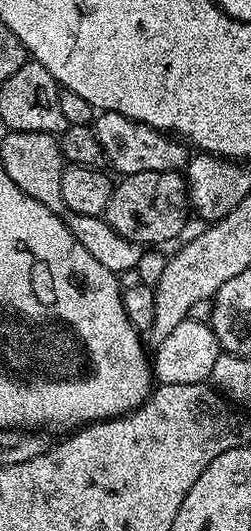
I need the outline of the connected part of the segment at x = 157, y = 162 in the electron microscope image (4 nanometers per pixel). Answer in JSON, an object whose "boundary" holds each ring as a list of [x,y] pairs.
{"boundary":[[[98,111],[92,126],[96,141],[100,141],[100,149],[104,149],[106,154],[106,163],[114,166],[119,176],[125,177],[141,171],[181,172],[187,164],[188,147],[183,140],[165,131],[157,131],[155,127],[137,123],[135,119],[120,113]]]}

